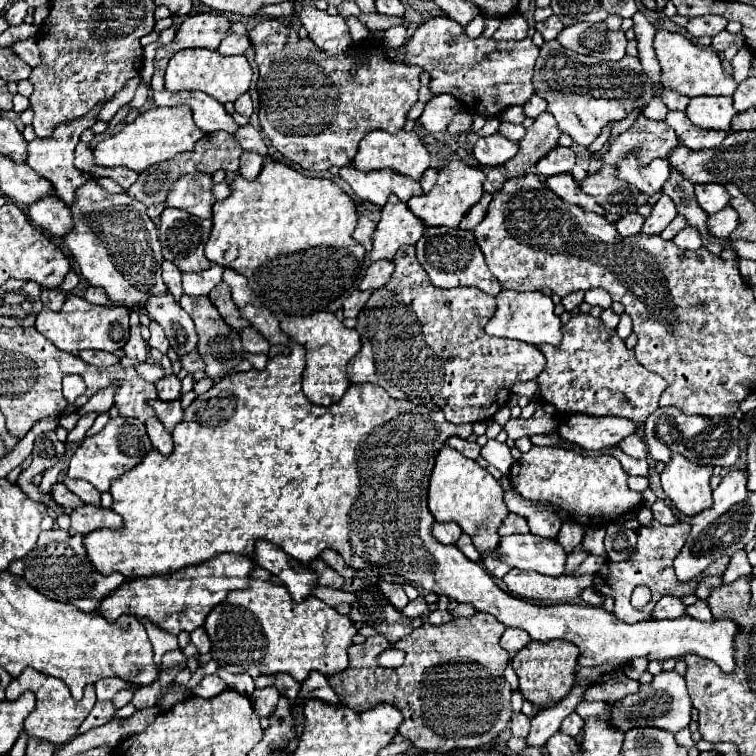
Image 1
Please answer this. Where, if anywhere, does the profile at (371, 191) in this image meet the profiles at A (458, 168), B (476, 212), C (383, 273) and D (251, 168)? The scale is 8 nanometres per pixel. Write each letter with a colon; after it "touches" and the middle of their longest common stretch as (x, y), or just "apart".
A: touches (413, 195)
B: apart
C: apart
D: apart

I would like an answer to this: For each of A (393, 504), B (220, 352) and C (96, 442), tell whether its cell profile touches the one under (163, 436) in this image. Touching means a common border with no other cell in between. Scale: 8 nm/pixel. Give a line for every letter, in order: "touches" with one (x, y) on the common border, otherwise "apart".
A: touches (171, 450)
B: apart
C: touches (148, 435)

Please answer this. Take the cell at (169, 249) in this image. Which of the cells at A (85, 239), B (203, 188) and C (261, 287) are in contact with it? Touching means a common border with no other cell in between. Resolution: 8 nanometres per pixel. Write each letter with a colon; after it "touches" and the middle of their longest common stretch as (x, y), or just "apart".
A: touches (161, 246)
B: touches (187, 212)
C: touches (207, 242)

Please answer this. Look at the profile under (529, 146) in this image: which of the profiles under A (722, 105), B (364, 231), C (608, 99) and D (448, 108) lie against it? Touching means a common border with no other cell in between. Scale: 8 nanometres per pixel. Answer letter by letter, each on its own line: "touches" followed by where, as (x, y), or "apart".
A: apart
B: apart
C: touches (555, 120)
D: apart

